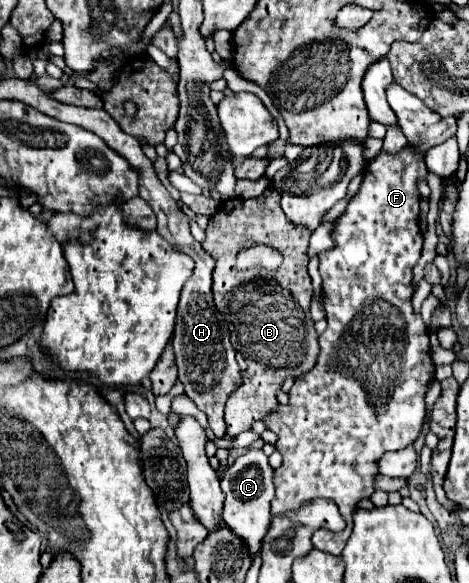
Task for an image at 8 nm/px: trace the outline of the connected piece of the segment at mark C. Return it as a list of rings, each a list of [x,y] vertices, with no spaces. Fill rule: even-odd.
[[[248,448],[246,454],[234,460],[232,466],[226,468],[222,476],[222,490],[226,494],[224,502],[224,512],[222,518],[224,522],[240,536],[250,548],[250,554],[256,554],[264,534],[270,528],[270,502],[274,498],[274,468],[268,464],[268,456],[258,450],[258,448]]]

